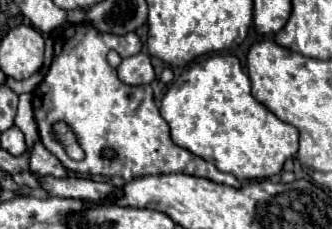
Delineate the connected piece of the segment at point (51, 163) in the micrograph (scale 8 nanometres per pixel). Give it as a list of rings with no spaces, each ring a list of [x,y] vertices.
[[[41,139],[35,141],[33,149],[31,149],[31,157],[29,157],[29,167],[31,171],[39,173],[39,175],[59,175],[59,177],[67,177],[65,167],[59,163],[59,159],[55,159],[55,155],[51,155]]]

